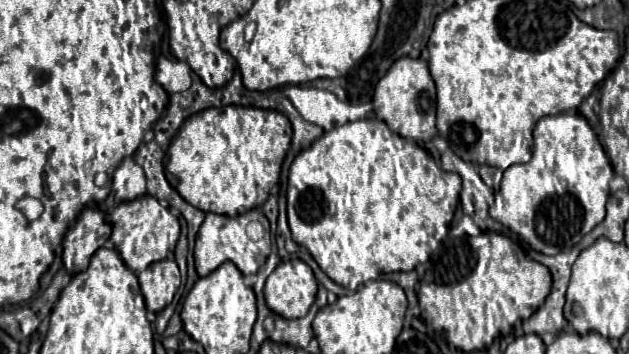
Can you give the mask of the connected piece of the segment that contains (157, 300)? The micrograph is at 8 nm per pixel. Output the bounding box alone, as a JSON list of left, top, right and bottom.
[138,259,180,313]

